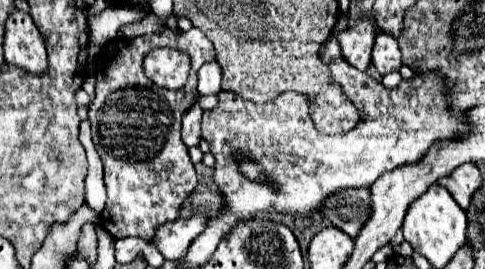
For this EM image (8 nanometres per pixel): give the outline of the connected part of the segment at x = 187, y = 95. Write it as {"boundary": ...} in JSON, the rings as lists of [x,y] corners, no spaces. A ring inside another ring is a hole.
{"boundary":[[[164,28],[162,34],[114,40],[102,48],[96,60],[96,96],[88,118],[92,122],[96,150],[104,162],[104,182],[108,190],[108,202],[100,216],[102,226],[112,238],[138,236],[150,242],[158,226],[178,218],[182,202],[196,188],[196,172],[188,148],[180,138],[180,122],[184,112],[198,100],[198,68],[204,62],[214,62],[216,52],[196,28],[188,32],[170,32]],[[154,48],[172,48],[188,54],[188,82],[180,90],[154,86],[144,74],[142,62]]]}

